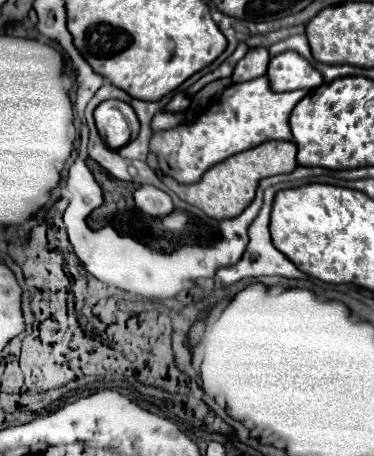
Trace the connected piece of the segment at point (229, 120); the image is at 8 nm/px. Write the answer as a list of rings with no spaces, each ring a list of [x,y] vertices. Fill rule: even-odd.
[[[266,75],[246,83],[234,83],[222,93],[216,103],[206,107],[198,121],[194,121],[192,125],[180,125],[170,131],[154,133],[154,137],[150,139],[150,149],[158,155],[160,171],[164,175],[176,179],[182,185],[196,183],[212,165],[224,161],[230,155],[256,147],[268,139],[290,139],[292,135],[288,117],[302,97],[304,91],[272,91]]]

